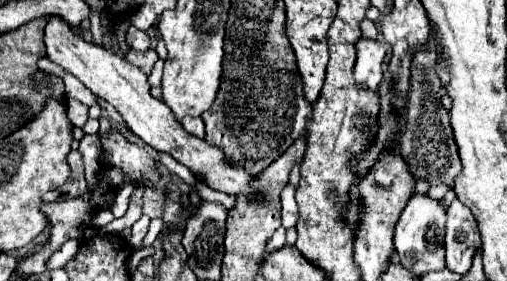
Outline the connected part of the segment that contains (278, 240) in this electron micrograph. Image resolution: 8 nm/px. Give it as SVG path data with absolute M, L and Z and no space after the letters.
M278 227L276 233L272 235L272 239L268 241L268 247L266 247L266 255L270 255L272 251L276 251L278 247L282 247L286 243L286 229L284 227Z

